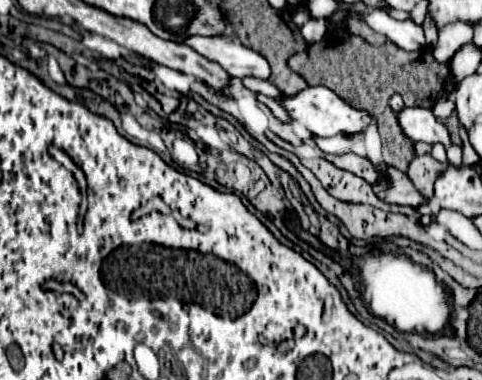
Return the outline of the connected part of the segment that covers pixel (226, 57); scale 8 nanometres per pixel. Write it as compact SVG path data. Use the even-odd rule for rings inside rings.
M192 35L186 37L184 43L192 47L196 53L206 57L208 61L218 63L224 71L236 77L246 77L254 75L260 79L270 77L270 65L268 61L258 55L256 51L244 47L242 43L234 41L232 37L200 37Z

